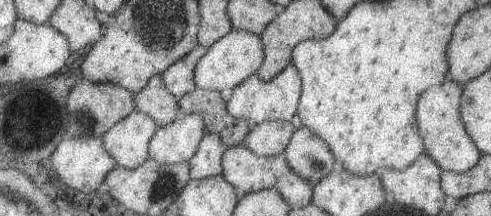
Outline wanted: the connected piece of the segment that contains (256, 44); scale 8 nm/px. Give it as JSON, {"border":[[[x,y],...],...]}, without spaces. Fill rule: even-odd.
{"border":[[[233,29],[225,38],[210,46],[210,50],[196,68],[196,85],[201,90],[222,91],[227,88],[241,86],[253,74],[258,74],[265,62],[265,47],[262,37],[245,32],[244,30]]]}

